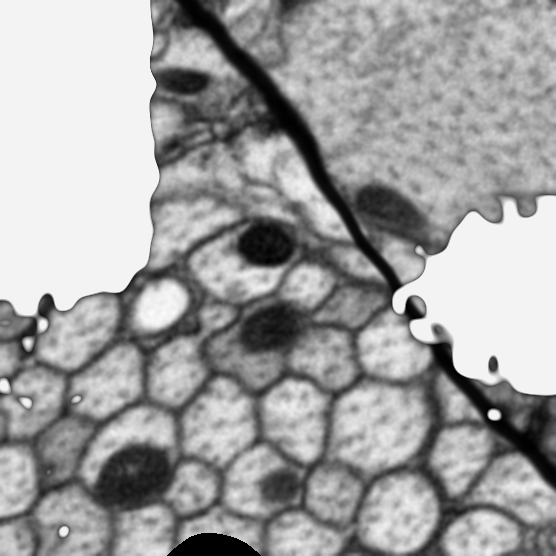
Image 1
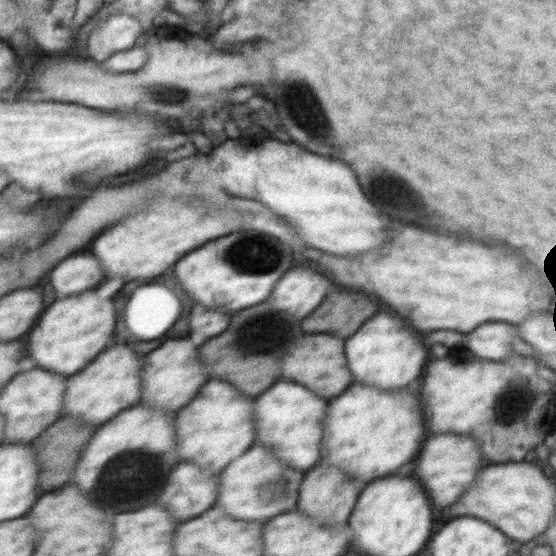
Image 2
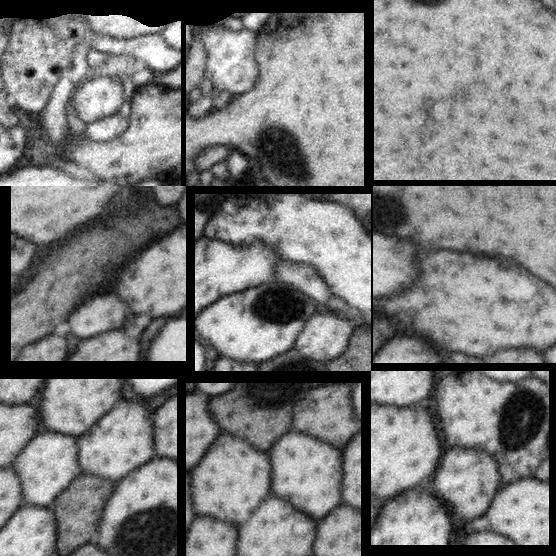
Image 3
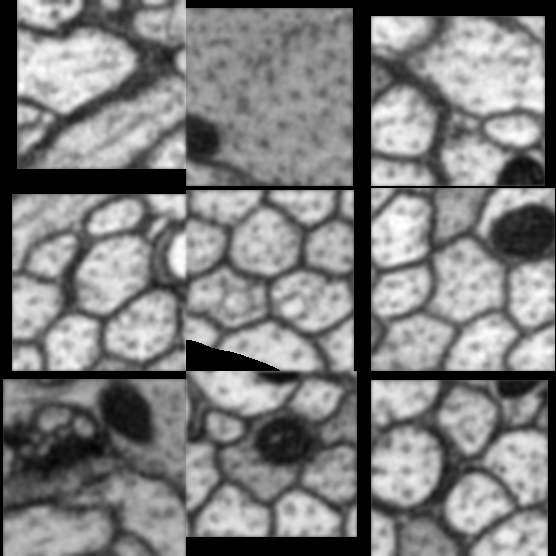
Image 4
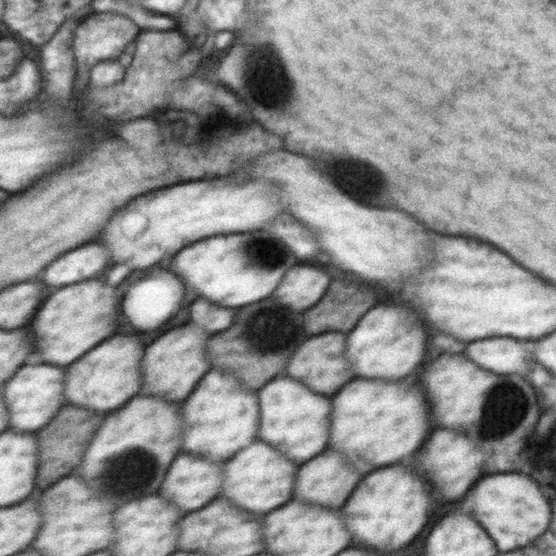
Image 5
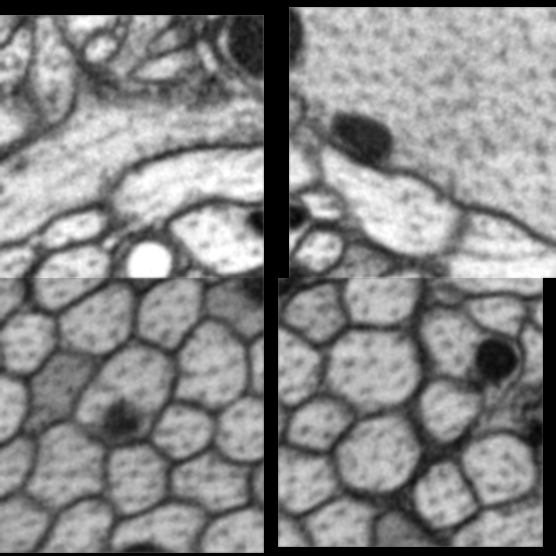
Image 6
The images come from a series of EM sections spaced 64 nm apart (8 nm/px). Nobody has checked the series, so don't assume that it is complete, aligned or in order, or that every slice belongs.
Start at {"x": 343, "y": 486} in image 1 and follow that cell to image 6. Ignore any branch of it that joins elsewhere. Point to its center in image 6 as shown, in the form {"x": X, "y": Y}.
{"x": 316, "y": 426}

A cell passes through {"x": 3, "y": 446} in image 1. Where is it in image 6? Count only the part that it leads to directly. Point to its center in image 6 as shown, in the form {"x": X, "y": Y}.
{"x": 0, "y": 409}

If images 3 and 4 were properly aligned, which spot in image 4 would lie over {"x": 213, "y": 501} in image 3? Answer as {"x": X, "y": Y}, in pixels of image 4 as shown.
{"x": 203, "y": 204}

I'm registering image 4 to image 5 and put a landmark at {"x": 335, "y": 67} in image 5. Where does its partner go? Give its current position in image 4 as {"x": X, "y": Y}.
{"x": 185, "y": 390}

